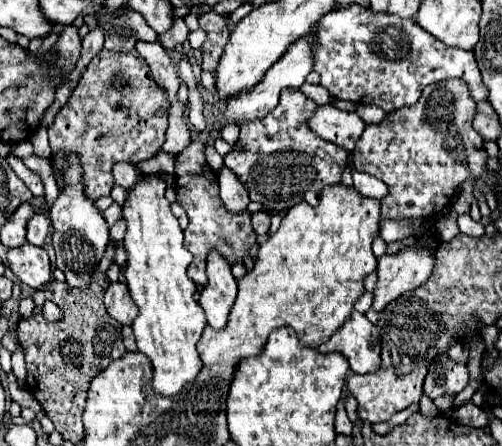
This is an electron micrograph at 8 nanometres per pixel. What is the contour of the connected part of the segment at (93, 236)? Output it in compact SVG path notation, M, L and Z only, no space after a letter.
M75 157L69 159L69 169L63 171L65 175L65 191L59 193L57 201L51 207L51 223L53 223L53 249L55 249L55 265L61 269L67 277L69 287L83 289L89 285L89 279L93 277L93 271L97 263L101 261L105 247L109 243L109 227L103 219L103 215L97 211L95 203L83 197L83 185L81 185L81 165Z

